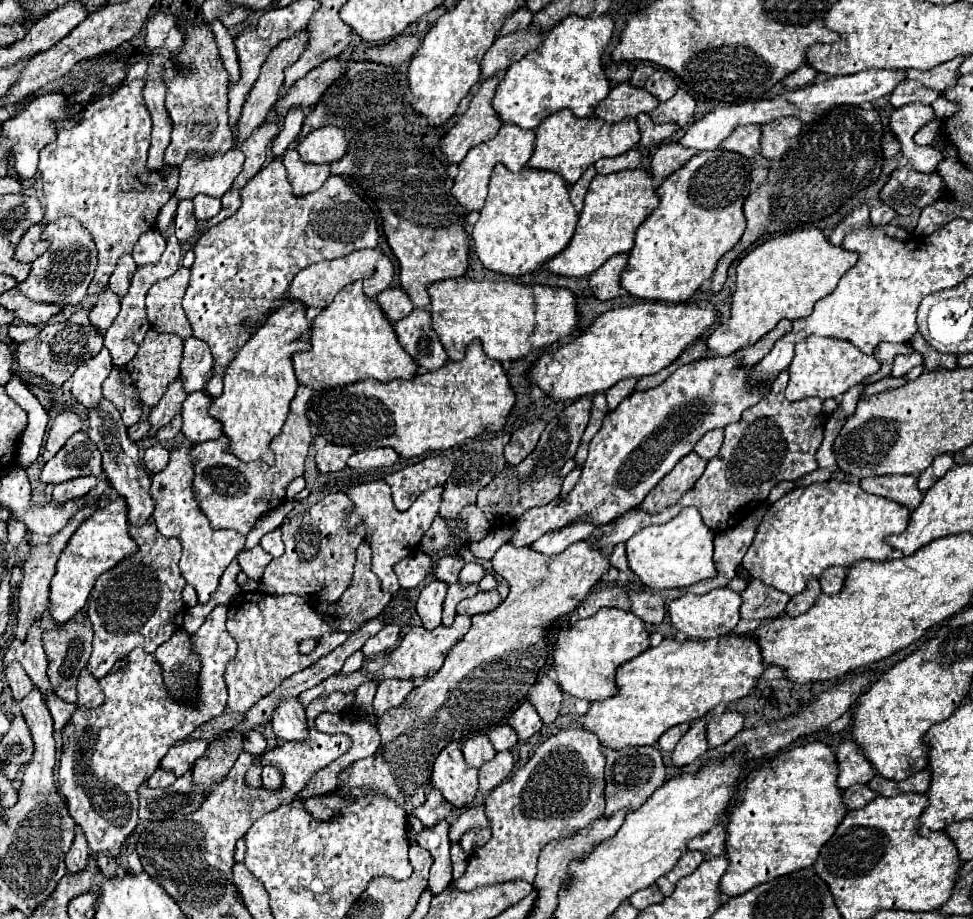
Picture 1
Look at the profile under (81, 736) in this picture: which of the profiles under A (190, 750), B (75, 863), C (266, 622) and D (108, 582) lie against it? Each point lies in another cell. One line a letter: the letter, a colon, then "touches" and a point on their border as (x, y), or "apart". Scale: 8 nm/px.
A: touches (166, 753)
B: touches (85, 838)
C: touches (232, 657)
D: touches (140, 648)

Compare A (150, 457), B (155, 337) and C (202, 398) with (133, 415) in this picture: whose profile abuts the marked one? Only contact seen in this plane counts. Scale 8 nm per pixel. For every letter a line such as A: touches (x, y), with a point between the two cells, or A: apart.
A: apart
B: touches (132, 384)
C: apart

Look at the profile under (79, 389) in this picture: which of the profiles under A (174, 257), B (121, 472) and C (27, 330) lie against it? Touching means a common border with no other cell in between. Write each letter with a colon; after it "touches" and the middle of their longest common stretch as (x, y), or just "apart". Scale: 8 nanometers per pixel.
A: touches (109, 353)
B: touches (96, 404)
C: apart

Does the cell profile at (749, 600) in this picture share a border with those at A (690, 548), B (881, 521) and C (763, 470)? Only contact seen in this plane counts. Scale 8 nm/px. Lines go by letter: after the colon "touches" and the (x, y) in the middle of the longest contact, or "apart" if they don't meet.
A: apart
B: touches (772, 587)
C: apart

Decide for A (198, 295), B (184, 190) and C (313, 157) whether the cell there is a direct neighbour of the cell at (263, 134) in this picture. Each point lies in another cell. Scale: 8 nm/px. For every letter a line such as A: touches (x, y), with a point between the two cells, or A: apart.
A: touches (252, 177)
B: touches (241, 166)
C: apart

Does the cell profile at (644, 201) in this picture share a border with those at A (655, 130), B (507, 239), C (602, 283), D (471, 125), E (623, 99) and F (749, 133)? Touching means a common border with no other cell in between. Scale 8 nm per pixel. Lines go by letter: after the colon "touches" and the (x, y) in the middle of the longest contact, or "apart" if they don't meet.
A: apart
B: touches (567, 244)
C: touches (605, 261)
D: apart
E: apart
F: apart

